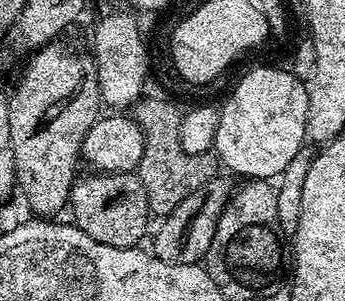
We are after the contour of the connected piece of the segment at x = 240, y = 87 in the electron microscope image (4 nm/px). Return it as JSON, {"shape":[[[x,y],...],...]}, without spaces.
{"shape":[[[284,67],[281,68],[253,68],[237,85],[233,88],[233,93],[225,100],[225,105],[220,105],[219,111],[221,117],[219,118],[219,130],[215,130],[215,142],[213,148],[220,163],[225,168],[229,167],[230,173],[238,172],[239,175],[245,176],[241,178],[277,178],[280,177],[281,172],[291,162],[291,158],[298,154],[299,150],[306,147],[307,133],[305,127],[307,126],[307,94],[309,93],[308,87],[298,77],[293,76]]]}

